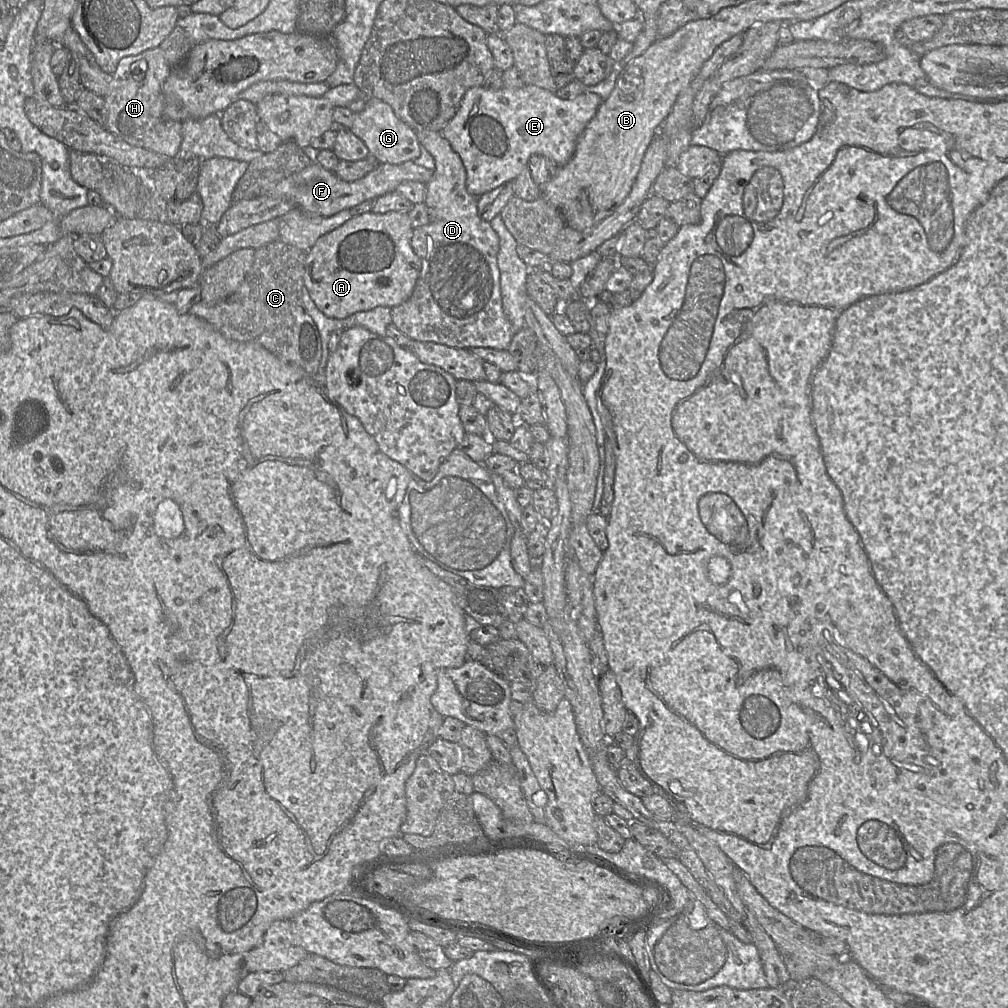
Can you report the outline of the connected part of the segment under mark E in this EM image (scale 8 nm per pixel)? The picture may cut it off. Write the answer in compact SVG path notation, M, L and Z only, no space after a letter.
M534 85L498 90L472 87L442 134L463 162L467 191L478 198L516 179L534 154L551 159L558 167L568 163L579 137L602 102L599 95L590 92L565 100Z

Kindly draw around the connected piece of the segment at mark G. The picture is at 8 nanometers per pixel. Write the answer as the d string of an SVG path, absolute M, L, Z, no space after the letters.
M367 99L364 109L354 113L350 130L364 142L370 155L379 164L402 164L414 161L421 154L416 132L397 117L390 105L381 100Z

